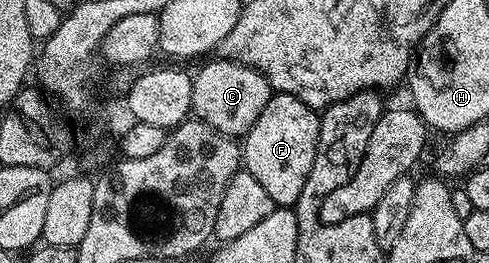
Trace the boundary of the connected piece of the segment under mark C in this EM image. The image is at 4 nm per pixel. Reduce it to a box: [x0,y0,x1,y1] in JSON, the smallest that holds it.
[192,57,271,136]

